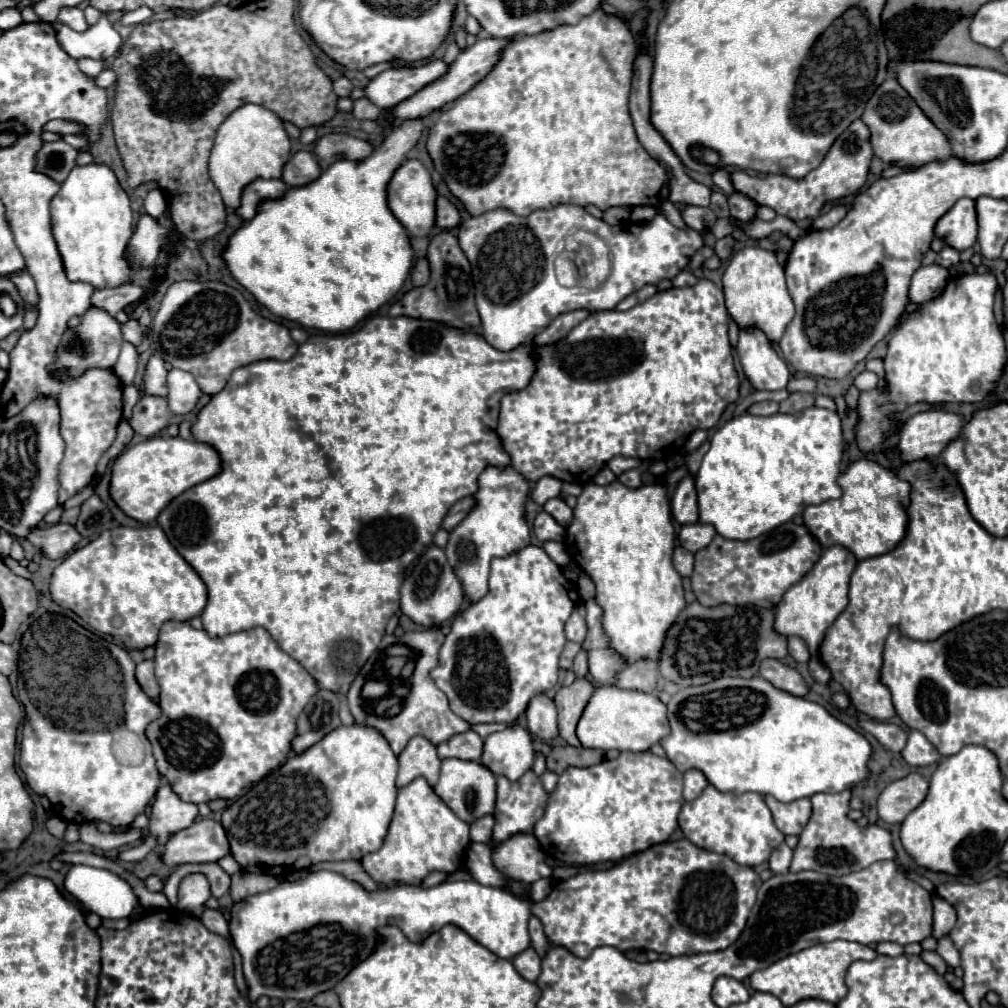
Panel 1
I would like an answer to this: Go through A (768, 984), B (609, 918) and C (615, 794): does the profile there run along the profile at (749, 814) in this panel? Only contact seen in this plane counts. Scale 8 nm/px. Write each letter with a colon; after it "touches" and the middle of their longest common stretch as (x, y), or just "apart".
A: apart
B: touches (719, 854)
C: touches (678, 815)

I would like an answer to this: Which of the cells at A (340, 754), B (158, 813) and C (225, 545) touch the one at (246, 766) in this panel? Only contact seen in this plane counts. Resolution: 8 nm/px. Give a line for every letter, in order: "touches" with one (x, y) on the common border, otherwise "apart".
A: touches (275, 769)
B: touches (177, 794)
C: touches (275, 642)

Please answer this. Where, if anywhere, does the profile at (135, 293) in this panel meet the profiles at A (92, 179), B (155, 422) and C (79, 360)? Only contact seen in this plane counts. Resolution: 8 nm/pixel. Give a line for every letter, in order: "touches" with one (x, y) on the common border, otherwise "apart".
A: touches (114, 286)
B: apart
C: touches (104, 309)

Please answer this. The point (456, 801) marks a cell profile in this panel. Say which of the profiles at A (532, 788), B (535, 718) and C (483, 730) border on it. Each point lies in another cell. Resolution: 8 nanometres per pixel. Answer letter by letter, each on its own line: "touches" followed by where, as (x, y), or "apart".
A: touches (496, 794)
B: apart
C: apart

